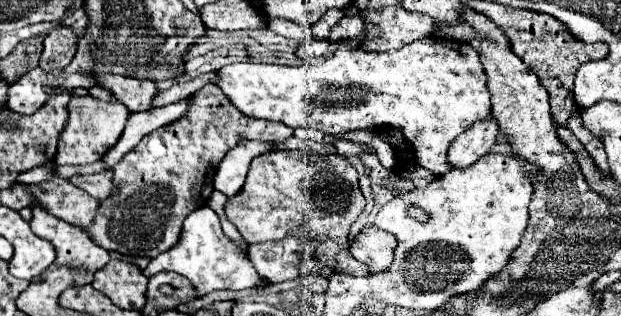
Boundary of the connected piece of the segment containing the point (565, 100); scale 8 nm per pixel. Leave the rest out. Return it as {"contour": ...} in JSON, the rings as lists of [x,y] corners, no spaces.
{"contour":[[[548,78],[548,80],[540,80],[540,84],[548,90],[550,94],[550,106],[552,106],[552,116],[560,126],[568,126],[568,120],[572,116],[576,116],[576,112],[580,110],[574,94],[570,90],[566,90],[560,80],[556,78]]]}

